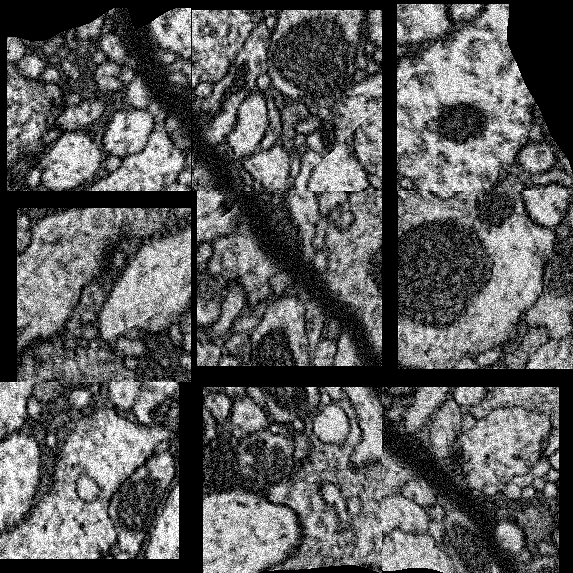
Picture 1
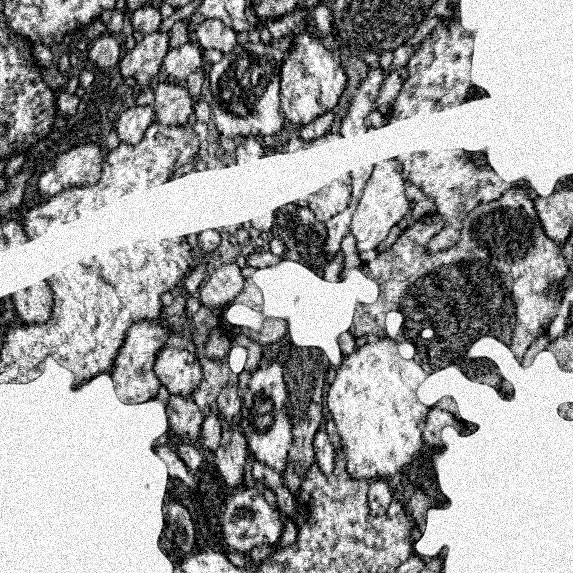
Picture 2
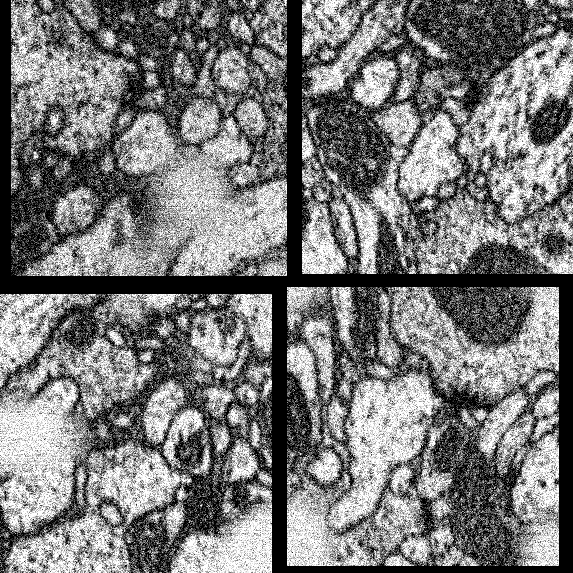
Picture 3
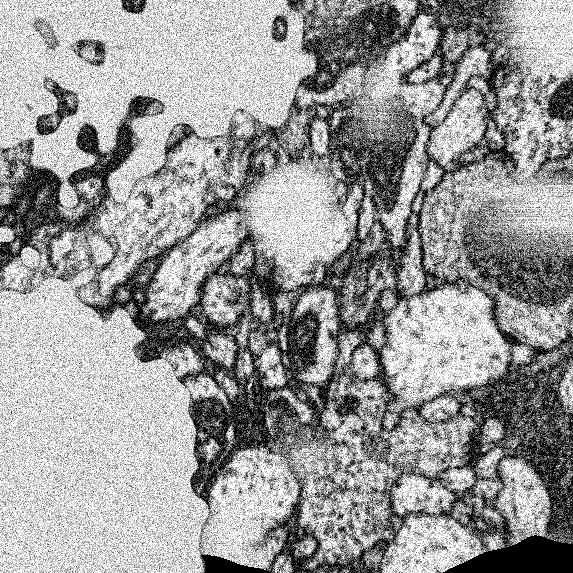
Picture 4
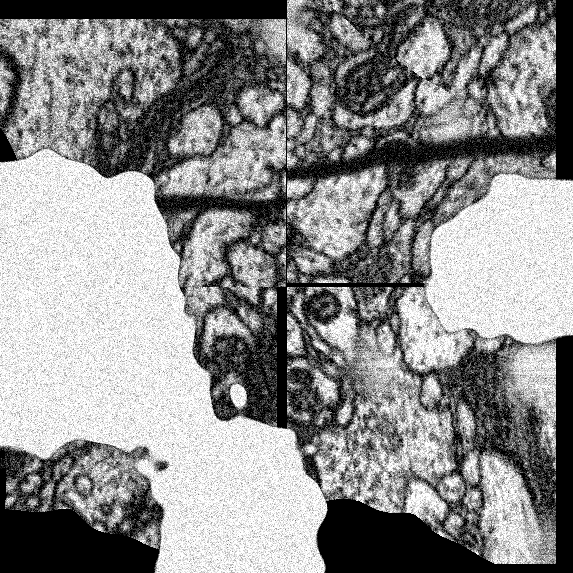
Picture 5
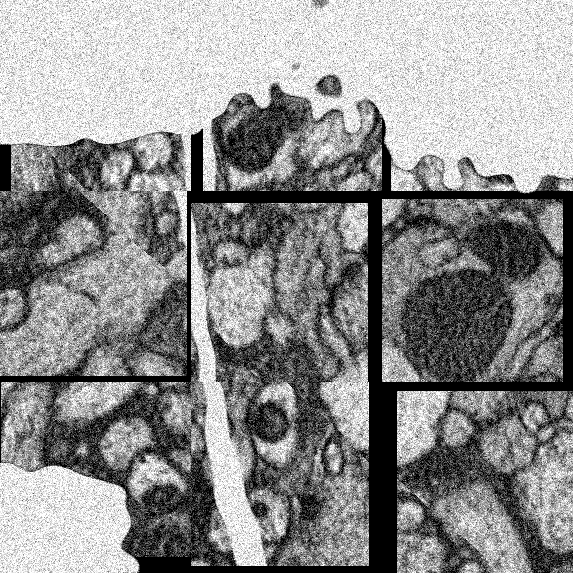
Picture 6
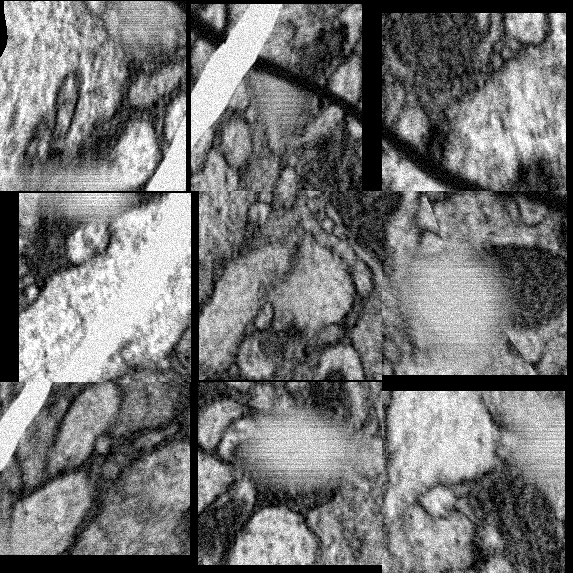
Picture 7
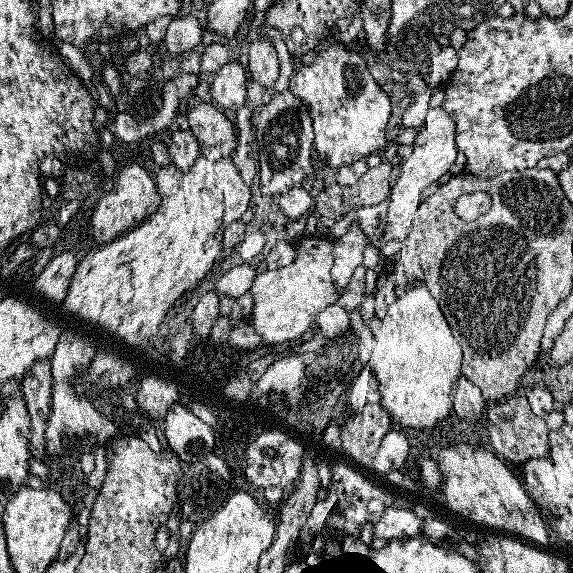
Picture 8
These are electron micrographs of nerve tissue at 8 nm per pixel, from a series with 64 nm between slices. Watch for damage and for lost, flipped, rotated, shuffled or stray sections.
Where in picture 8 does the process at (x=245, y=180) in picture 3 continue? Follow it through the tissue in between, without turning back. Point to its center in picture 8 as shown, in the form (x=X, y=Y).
(x=233, y=235)

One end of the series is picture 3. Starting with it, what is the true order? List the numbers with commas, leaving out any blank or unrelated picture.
3, 1, 7, 4, 5, 2, 6, 8

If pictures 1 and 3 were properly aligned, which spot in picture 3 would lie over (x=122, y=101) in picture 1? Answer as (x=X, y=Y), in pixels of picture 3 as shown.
(x=194, y=86)

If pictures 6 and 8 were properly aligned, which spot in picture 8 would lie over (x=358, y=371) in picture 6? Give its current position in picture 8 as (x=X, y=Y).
(x=401, y=320)

